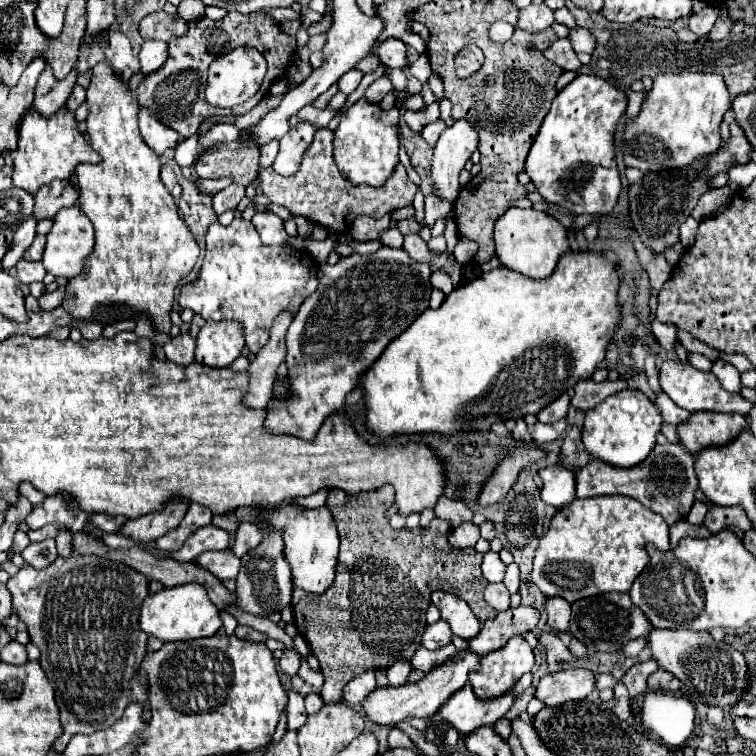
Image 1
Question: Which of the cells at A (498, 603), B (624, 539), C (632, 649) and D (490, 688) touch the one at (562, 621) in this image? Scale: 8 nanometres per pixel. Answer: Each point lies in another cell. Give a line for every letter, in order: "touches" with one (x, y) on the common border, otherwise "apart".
A: apart
B: touches (560, 597)
C: apart
D: apart

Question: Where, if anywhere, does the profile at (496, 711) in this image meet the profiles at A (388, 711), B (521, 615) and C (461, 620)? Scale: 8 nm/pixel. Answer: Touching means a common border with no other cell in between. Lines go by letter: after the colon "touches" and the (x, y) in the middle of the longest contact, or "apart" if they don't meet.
A: touches (446, 700)
B: apart
C: apart

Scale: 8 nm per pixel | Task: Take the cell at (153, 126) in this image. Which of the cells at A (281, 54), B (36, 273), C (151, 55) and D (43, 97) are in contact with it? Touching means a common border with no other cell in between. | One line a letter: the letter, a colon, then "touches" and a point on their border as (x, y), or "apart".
A: touches (161, 122)
B: apart
C: apart
D: apart

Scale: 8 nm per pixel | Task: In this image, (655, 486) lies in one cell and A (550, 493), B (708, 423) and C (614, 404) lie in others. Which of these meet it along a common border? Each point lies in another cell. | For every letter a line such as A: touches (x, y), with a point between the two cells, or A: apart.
A: touches (575, 486)
B: touches (687, 449)
C: touches (624, 467)

